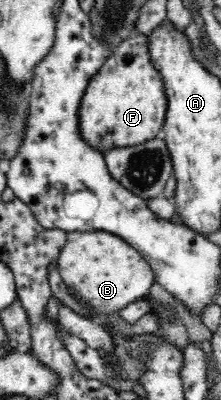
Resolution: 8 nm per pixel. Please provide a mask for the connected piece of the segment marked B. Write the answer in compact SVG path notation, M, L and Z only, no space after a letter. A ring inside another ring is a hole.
M105 231L67 233L66 243L56 264L68 293L83 309L88 309L83 317L100 325L114 344L123 346L135 336L153 334L160 328L157 319L150 315L131 325L119 314L129 303L146 299L156 280L147 260L119 236Z

